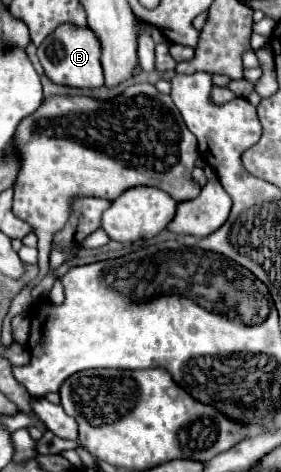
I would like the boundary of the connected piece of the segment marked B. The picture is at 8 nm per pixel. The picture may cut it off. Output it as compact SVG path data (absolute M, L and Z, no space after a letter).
M61 24L43 40L37 52L45 74L55 84L67 84L75 88L99 88L103 84L103 68L101 68L101 44L95 32L91 28L73 26L73 24Z

